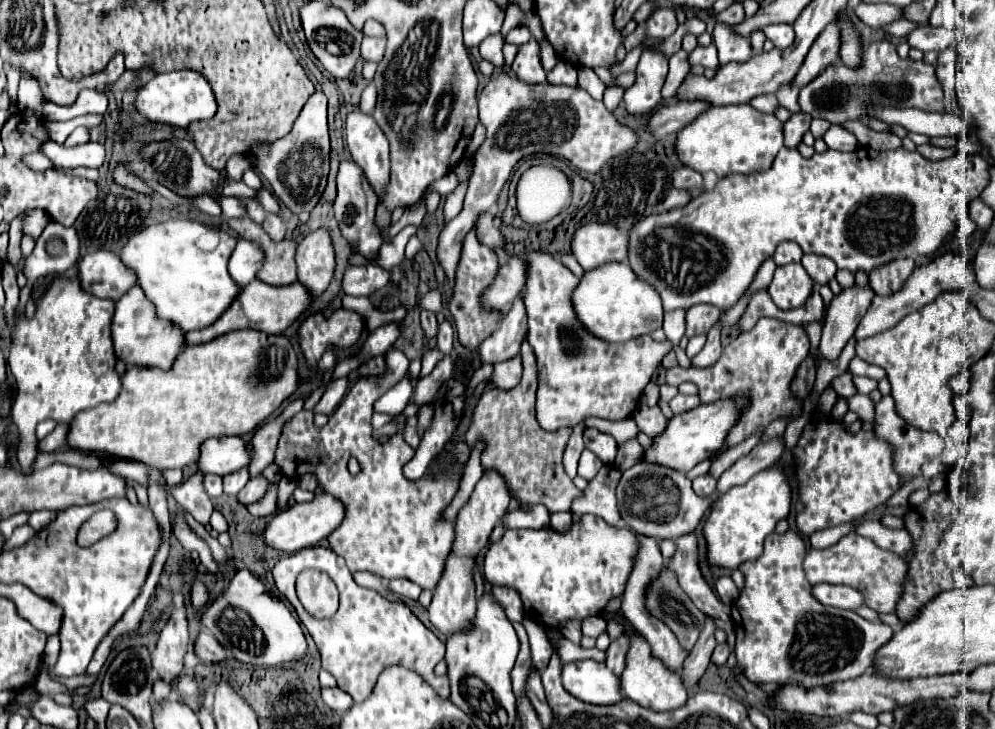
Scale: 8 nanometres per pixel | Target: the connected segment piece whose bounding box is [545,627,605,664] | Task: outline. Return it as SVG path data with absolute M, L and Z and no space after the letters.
M545 627L545 633L547 633L547 639L549 639L551 647L557 651L564 664L579 661L579 659L595 659L595 661L605 663L605 651L585 649L585 647L581 647L581 645L575 645L575 643L571 643L567 637L563 637L563 635L559 633L559 629L547 629L547 627Z

